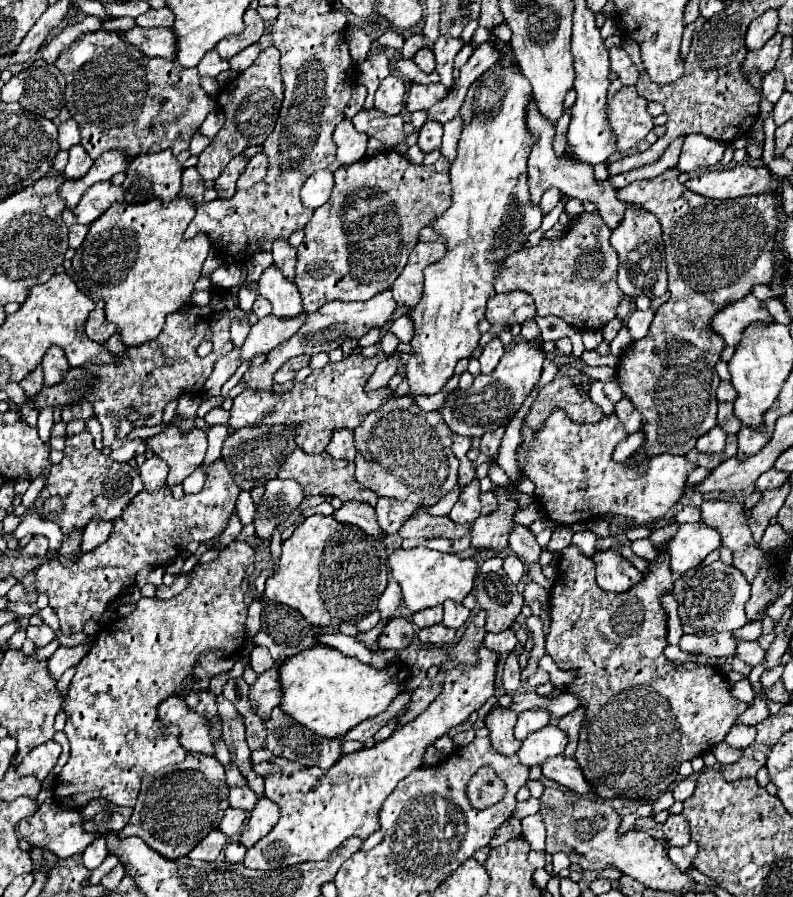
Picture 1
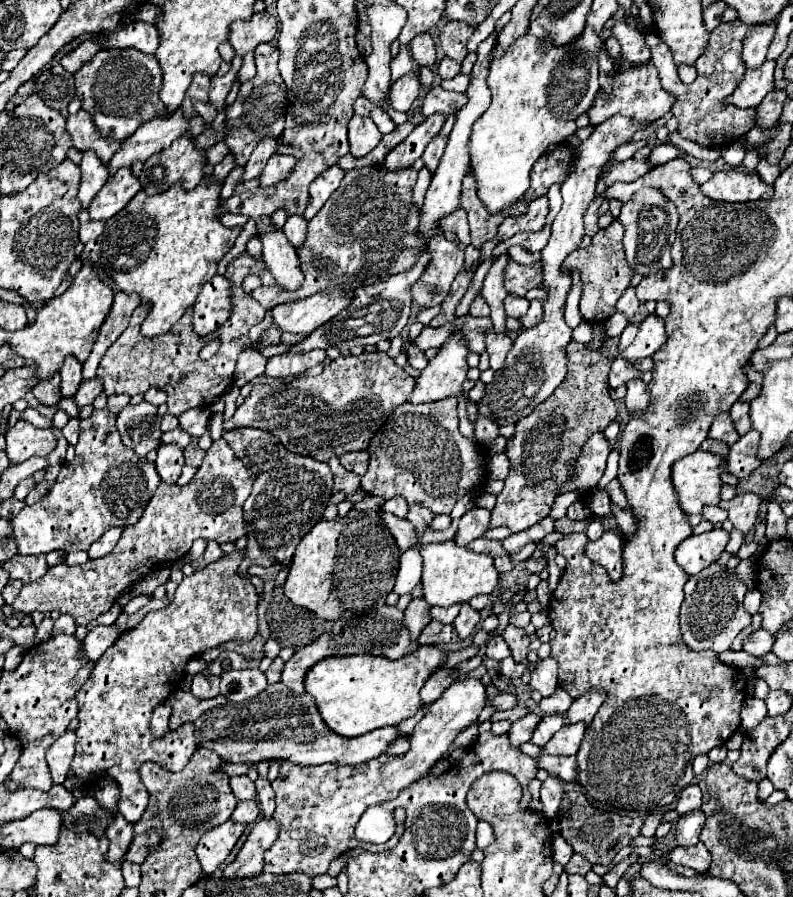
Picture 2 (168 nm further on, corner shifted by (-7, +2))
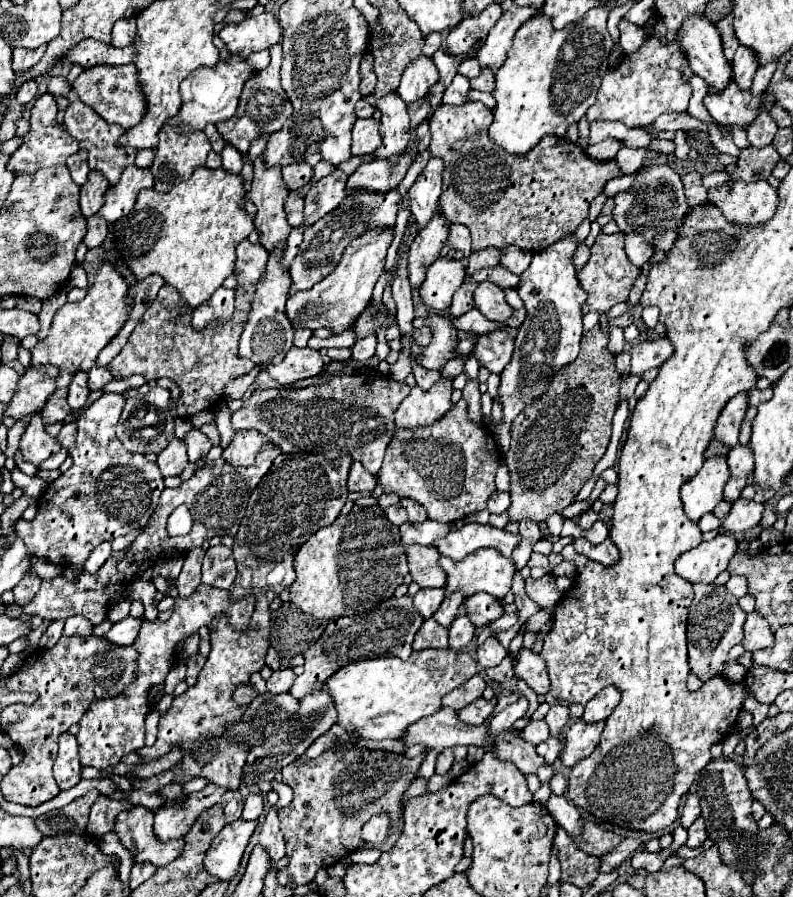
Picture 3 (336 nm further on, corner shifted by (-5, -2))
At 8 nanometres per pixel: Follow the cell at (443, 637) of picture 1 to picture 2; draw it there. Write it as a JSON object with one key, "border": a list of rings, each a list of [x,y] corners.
{"border":[[[431,620],[423,628],[421,636],[417,638],[417,642],[421,646],[425,646],[425,644],[449,644],[449,642],[457,642],[457,640],[459,638],[457,638],[457,632],[455,632],[453,626],[447,626],[447,624],[435,622],[435,620]]]}

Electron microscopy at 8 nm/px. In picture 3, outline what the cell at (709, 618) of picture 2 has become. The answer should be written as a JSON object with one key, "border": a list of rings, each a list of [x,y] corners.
{"border":[[[693,584],[695,598],[689,608],[687,620],[687,644],[689,644],[689,666],[691,674],[697,674],[701,680],[709,680],[721,674],[727,652],[743,640],[743,622],[745,612],[737,604],[737,596],[733,596],[725,586],[711,584]]]}

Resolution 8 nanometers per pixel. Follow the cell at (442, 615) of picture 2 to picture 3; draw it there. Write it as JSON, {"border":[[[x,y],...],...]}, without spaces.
{"border":[[[455,592],[455,596],[447,596],[447,598],[441,602],[439,610],[433,614],[433,618],[435,618],[441,626],[449,628],[451,622],[455,620],[455,616],[457,616],[457,610],[459,610],[461,602],[463,602],[463,596],[459,596],[459,592]]]}

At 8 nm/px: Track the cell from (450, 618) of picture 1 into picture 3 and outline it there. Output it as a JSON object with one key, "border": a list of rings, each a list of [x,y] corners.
{"border":[[[459,614],[455,618],[455,622],[451,624],[449,628],[449,644],[453,650],[463,650],[467,648],[467,644],[473,640],[475,636],[475,624],[465,616],[465,614]]]}

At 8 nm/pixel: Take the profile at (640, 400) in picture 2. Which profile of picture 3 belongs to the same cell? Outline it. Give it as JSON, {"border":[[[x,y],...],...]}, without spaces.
{"border":[[[667,338],[643,340],[631,346],[631,376],[641,376],[649,368],[659,368],[673,352],[673,346]]]}

